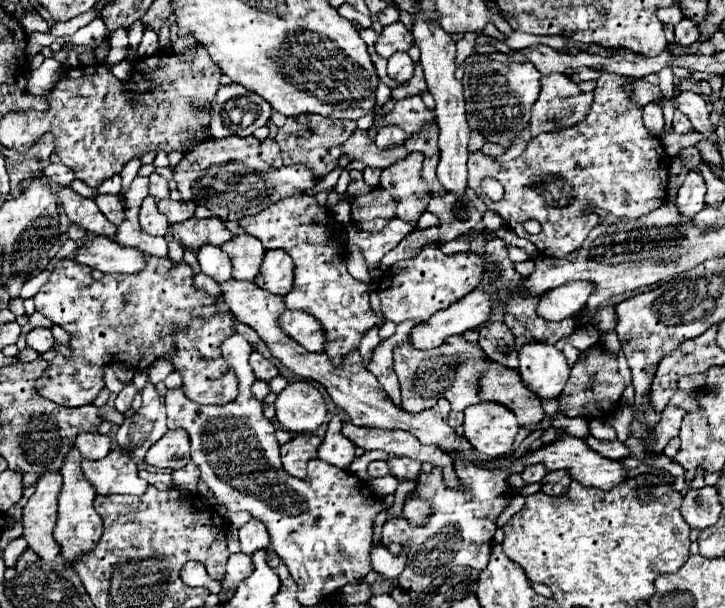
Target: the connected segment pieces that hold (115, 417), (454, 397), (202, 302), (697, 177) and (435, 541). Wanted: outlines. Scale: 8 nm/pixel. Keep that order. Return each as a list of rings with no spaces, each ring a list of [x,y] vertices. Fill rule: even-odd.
[[[110,405],[100,407],[100,417],[106,419],[106,421],[110,421],[110,423],[116,423],[116,425],[122,425],[122,421],[126,419],[124,415],[120,415],[120,413],[118,413],[114,407],[110,407]]]
[[[452,335],[450,339],[446,339],[444,345],[436,347],[436,349],[430,349],[430,351],[418,351],[418,349],[414,349],[414,345],[410,341],[402,341],[394,347],[394,371],[400,379],[402,407],[410,413],[420,413],[428,407],[434,407],[438,397],[446,397],[452,405],[448,423],[454,425],[454,427],[462,425],[462,417],[464,417],[462,411],[468,405],[480,403],[478,381],[480,381],[480,375],[490,365],[492,365],[492,361],[486,357],[486,353],[482,353],[482,347],[474,345],[474,343],[468,343],[462,335]],[[440,357],[456,357],[458,365],[454,369],[450,369],[448,373],[438,375],[434,361],[438,361]]]
[[[146,255],[146,267],[134,275],[104,275],[102,280],[95,281],[91,277],[91,271],[90,267],[80,265],[72,259],[62,259],[56,263],[42,289],[34,295],[36,311],[70,333],[68,347],[72,349],[72,357],[56,355],[54,361],[50,361],[48,369],[36,379],[34,387],[38,395],[64,407],[90,405],[104,389],[104,377],[100,377],[102,367],[128,363],[136,371],[142,371],[148,369],[156,359],[164,357],[174,365],[174,371],[182,375],[182,389],[190,401],[198,405],[224,405],[234,401],[238,395],[238,381],[230,365],[224,363],[220,351],[222,341],[236,333],[234,315],[230,311],[218,311],[218,297],[212,297],[194,287],[194,271],[188,263],[174,263],[168,257],[162,259]]]
[[[694,169],[686,175],[684,185],[678,191],[676,207],[680,209],[682,217],[692,219],[698,211],[704,209],[704,195],[706,195],[706,183],[704,177]]]
[[[454,461],[454,471],[462,481],[462,489],[450,489],[442,481],[442,469],[434,469],[430,473],[420,473],[416,495],[430,501],[434,513],[424,527],[412,527],[404,517],[388,519],[382,529],[382,545],[390,543],[410,543],[410,553],[406,561],[406,569],[398,577],[398,583],[406,591],[424,591],[442,571],[452,567],[472,567],[476,571],[486,569],[490,557],[492,537],[496,533],[496,517],[508,507],[514,491],[508,485],[508,477],[514,473],[522,473],[522,465],[514,465],[514,469],[494,469],[486,471],[470,461]]]

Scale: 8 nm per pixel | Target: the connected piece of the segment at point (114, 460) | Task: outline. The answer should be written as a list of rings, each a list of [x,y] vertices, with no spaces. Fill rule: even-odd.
[[[112,449],[104,459],[82,459],[82,471],[86,479],[96,487],[100,495],[142,495],[148,487],[138,477],[138,467],[132,457],[126,457],[120,449]]]

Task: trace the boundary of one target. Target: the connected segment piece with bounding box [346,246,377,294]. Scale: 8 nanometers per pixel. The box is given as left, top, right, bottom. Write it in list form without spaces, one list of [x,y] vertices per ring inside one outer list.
[[[349,247],[346,256],[346,266],[352,277],[357,280],[362,280],[368,285],[368,291],[370,291],[370,294],[372,294],[372,291],[374,291],[377,286],[371,281],[369,271],[365,266],[364,259],[359,247]]]

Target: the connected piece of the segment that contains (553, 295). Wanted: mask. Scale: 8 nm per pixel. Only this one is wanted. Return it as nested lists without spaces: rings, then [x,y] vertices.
[[[590,281],[566,283],[540,297],[538,315],[546,321],[562,321],[566,317],[572,317],[586,305],[592,293],[594,293],[594,285]]]

